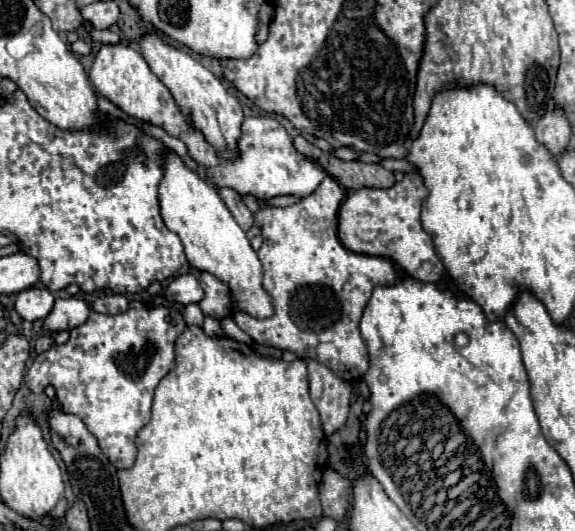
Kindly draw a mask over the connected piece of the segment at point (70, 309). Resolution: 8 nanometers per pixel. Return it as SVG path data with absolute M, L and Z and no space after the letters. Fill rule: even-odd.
M58 298L52 312L46 316L44 320L44 328L52 330L52 332L60 332L60 330L72 330L78 324L84 324L90 316L90 306L86 304L86 300L82 298Z

